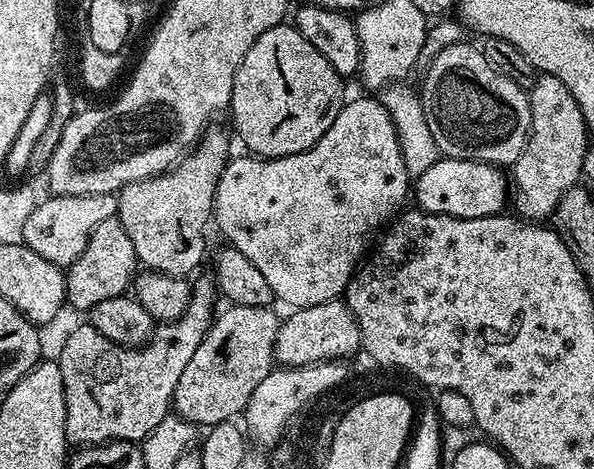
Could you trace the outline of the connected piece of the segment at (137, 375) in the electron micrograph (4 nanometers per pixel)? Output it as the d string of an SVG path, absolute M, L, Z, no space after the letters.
M211 277L200 278L197 282L191 283L192 287L192 303L186 308L184 315L177 322L166 322L157 325L153 329L151 338L142 346L129 348L119 346L110 340L106 340L106 336L102 336L102 332L98 332L91 324L84 324L77 330L72 330L68 334L68 339L64 342L64 347L60 350L58 361L62 368L62 384L66 392L66 436L69 443L73 447L83 448L85 446L100 446L103 442L134 442L143 443L144 439L150 436L150 432L154 432L154 428L158 428L158 424L162 424L162 420L172 410L172 397L174 396L174 388L178 388L178 380L182 380L182 372L186 372L186 364L190 364L190 356L194 356L194 352L198 348L198 344L202 344L204 335L208 333L208 329L212 327L214 321L214 309L212 305L218 299L218 287Z

